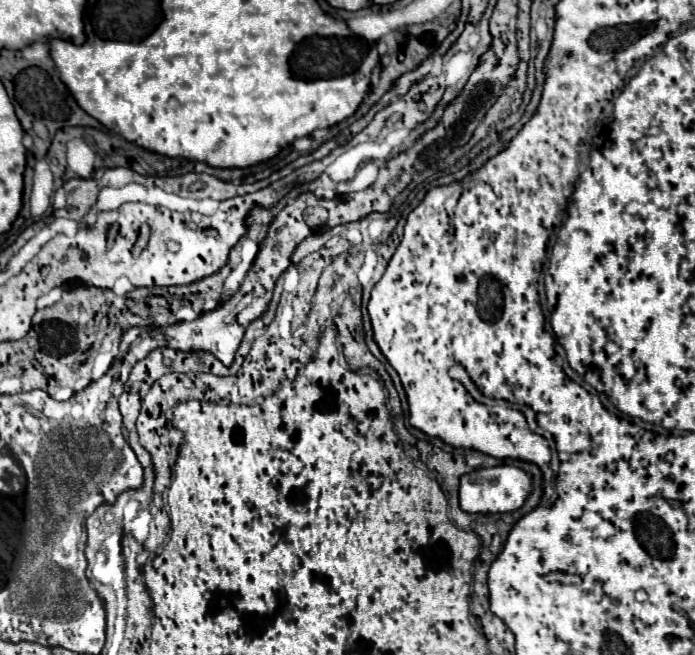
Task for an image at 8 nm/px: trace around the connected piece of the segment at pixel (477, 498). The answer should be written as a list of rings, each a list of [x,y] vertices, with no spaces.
[[[516,466],[480,468],[460,478],[460,508],[470,514],[502,514],[522,508],[532,492],[532,478]]]

